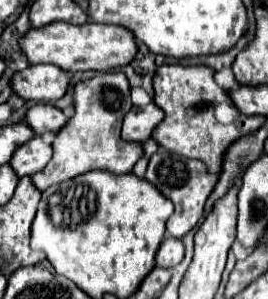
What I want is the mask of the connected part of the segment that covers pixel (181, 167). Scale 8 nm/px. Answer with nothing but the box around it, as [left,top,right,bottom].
[145,150,217,238]

